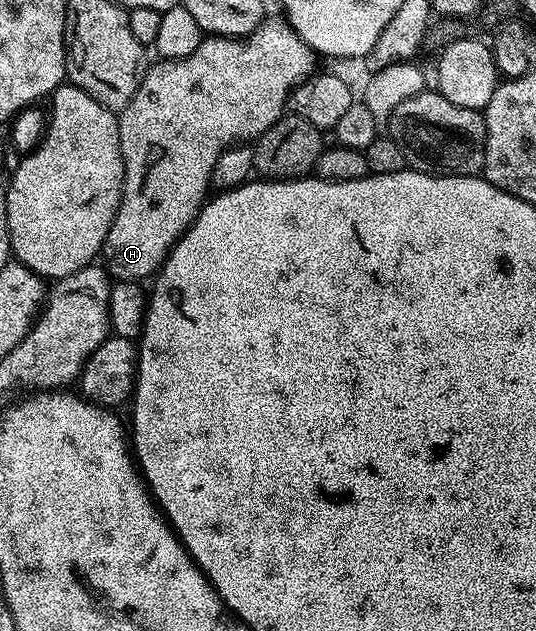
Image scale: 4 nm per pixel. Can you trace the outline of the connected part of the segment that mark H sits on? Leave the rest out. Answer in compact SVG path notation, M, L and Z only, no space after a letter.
M265 21L252 35L243 38L207 37L204 38L201 45L197 45L197 49L193 49L193 53L189 53L189 57L159 61L156 62L156 67L155 64L148 66L137 93L133 93L133 101L129 101L129 105L118 116L121 157L123 158L123 196L119 202L117 213L113 217L113 225L109 225L109 233L105 237L101 252L102 266L112 280L120 283L139 283L144 281L143 279L148 278L147 280L150 280L158 272L163 262L166 261L171 246L187 232L187 228L190 227L196 215L199 214L199 208L203 206L208 198L209 188L211 187L211 174L213 173L213 165L217 165L217 157L221 157L221 153L225 153L225 149L258 139L278 119L283 118L291 92L316 70L315 62L317 62L315 52L312 51L308 43L301 41L301 37L291 27L290 23L286 21L280 21L280 23Z

